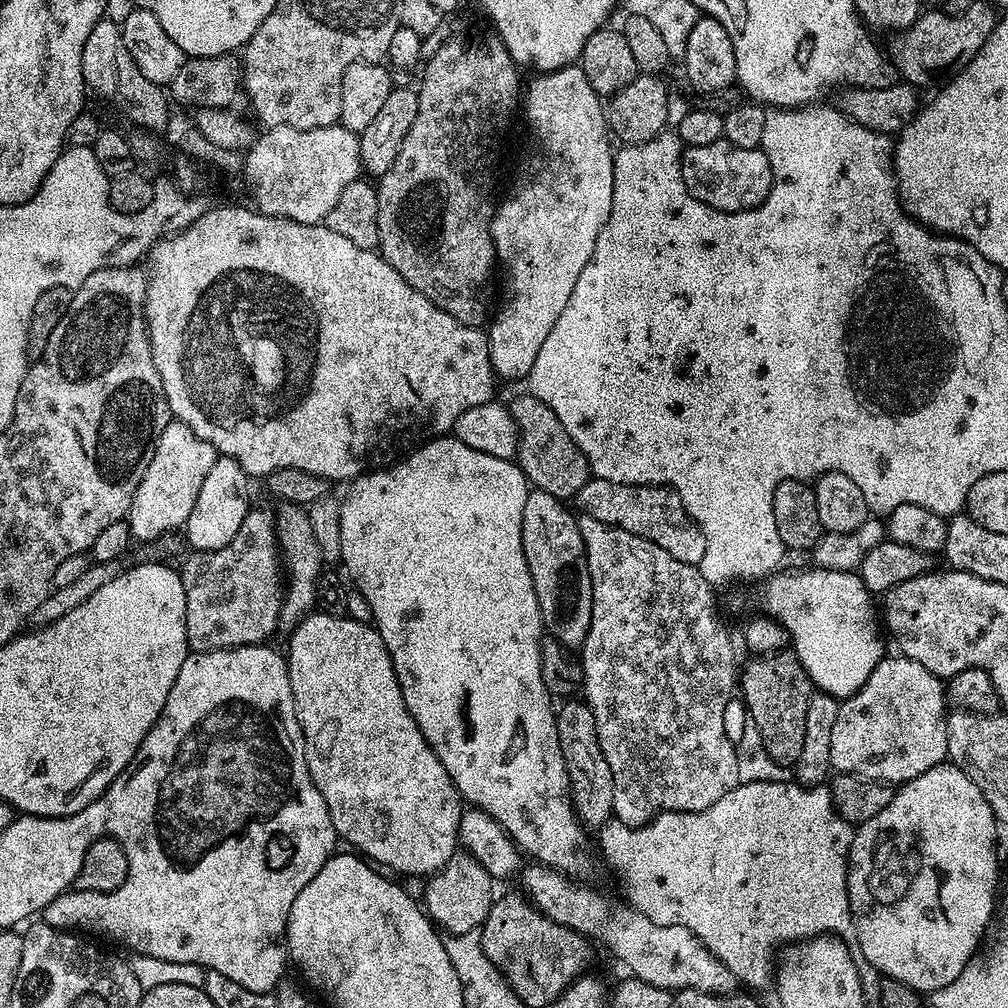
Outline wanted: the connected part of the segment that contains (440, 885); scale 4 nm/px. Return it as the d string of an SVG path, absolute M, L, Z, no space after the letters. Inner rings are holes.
M457 850L444 868L427 877L422 907L427 912L428 919L445 933L462 935L475 932L492 909L492 884L494 885L494 877L474 857L463 850Z

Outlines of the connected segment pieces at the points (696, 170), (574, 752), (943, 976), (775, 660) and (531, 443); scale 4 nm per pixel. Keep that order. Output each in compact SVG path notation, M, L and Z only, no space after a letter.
M723 138L706 146L685 147L680 157L680 173L688 193L719 212L757 208L772 189L772 168L763 147L735 148Z
M572 698L564 705L559 705L556 712L556 729L560 739L562 758L568 775L568 791L572 798L572 806L576 817L585 829L596 830L607 820L613 819L612 803L614 802L614 782L610 774L610 766L602 754L602 746L598 742L598 730L594 722L594 714L583 699Z
M951 762L935 764L926 774L918 774L918 778L908 780L899 785L892 793L892 800L886 810L878 810L874 818L859 825L853 831L852 845L848 851L848 897L852 911L852 927L854 929L854 944L860 947L863 963L875 968L881 977L897 980L919 994L935 994L941 988L950 986L962 974L968 964L973 963L976 947L992 920L992 911L996 908L996 879L1000 876L1000 864L996 861L996 815L990 810L990 802L978 790L968 775Z
M791 650L753 655L749 660L738 672L738 692L747 708L748 719L757 727L761 745L770 759L775 764L795 766L802 754L802 738L806 738L806 706L812 697L814 685L800 665L799 658Z
M531 394L523 395L514 397L512 404L510 403L518 434L514 459L535 491L554 494L554 498L565 502L571 501L590 479L588 460L582 450L574 446L574 438L566 434L566 426L558 422L558 414L554 414L554 410L546 406L546 402L534 398Z

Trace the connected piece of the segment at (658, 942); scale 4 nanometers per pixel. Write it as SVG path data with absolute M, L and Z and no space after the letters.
M532 862L529 865L529 868L527 865L522 872L525 888L523 891L539 912L546 918L579 932L585 938L591 938L593 941L595 941L594 939L601 940L628 967L627 971L631 975L637 976L642 982L650 982L650 986L662 986L669 990L693 988L699 992L715 992L717 994L732 994L737 991L736 976L730 974L730 970L726 970L724 963L714 954L710 954L710 950L706 950L706 946L697 936L690 934L690 930L686 930L682 926L658 926L627 903L615 904L614 901L607 900L602 893L587 888L584 885L587 883L573 882L564 873L539 862Z

